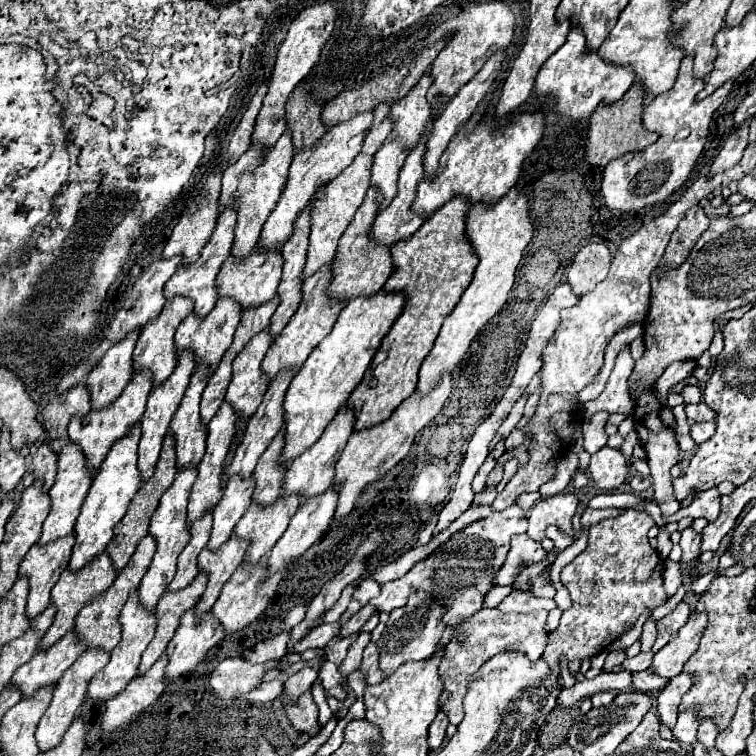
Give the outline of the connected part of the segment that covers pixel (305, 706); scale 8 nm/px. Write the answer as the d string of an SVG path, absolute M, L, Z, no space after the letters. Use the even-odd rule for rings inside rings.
M305 691L295 705L287 705L285 713L291 721L291 725L307 735L317 735L319 733L319 723L317 723L317 705L311 697L311 691Z

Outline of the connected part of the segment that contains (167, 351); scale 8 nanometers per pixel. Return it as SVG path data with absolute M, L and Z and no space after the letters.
M171 299L171 303L165 303L163 311L155 319L151 319L151 323L147 323L147 327L141 329L141 335L139 335L139 341L135 347L135 355L133 355L133 365L135 365L135 371L149 369L153 373L155 385L161 385L173 373L173 369L177 365L173 335L175 335L177 325L187 315L191 315L191 299Z

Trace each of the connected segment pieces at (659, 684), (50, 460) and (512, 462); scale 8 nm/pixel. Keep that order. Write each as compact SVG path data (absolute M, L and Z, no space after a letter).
M651 669L633 673L633 689L637 689L637 691L659 691L667 685L667 681L669 679L655 675L655 671L651 671Z
M49 441L33 445L31 457L33 457L31 465L33 465L35 479L43 479L45 489L51 489L53 479L55 479L55 471L57 471L57 455L55 455L55 451L51 451Z
M516 458L509 459L504 465L503 479L501 483L497 486L497 493L501 493L505 485L509 482L512 476L516 473L518 469L518 460Z

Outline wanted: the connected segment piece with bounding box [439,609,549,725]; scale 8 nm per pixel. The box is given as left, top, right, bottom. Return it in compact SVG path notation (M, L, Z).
M481 609L471 619L461 623L463 641L451 639L445 647L445 655L439 665L439 677L443 679L443 691L439 695L439 709L447 715L449 723L459 725L463 719L463 695L467 693L467 685L471 683L471 675L479 671L479 667L489 661L499 651L523 651L529 659L537 661L541 659L547 635L545 629L547 623L547 611L531 611L531 613L501 613L499 609Z

